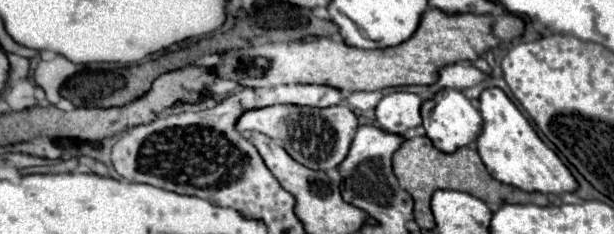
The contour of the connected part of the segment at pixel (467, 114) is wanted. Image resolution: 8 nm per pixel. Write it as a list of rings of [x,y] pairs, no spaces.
[[[442,89],[440,93],[436,93],[434,99],[428,99],[422,107],[426,135],[444,153],[454,153],[456,149],[470,145],[474,141],[474,135],[478,135],[478,127],[482,127],[482,115],[478,115],[476,105],[456,89]]]

